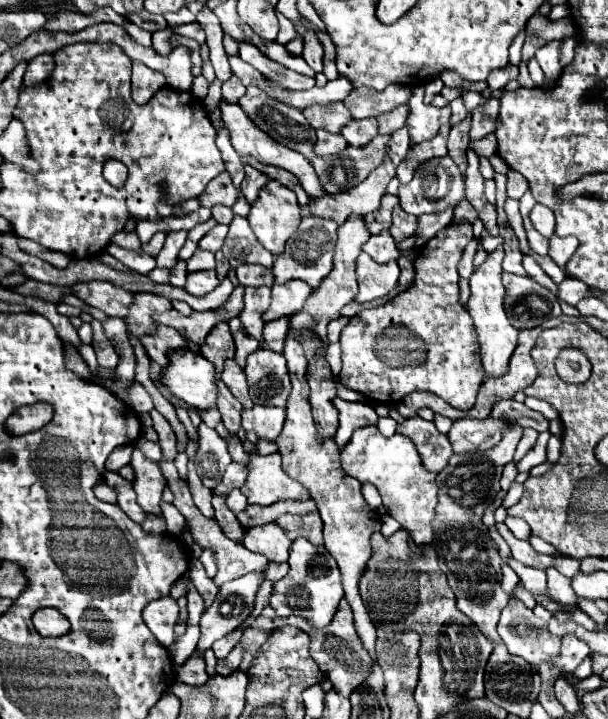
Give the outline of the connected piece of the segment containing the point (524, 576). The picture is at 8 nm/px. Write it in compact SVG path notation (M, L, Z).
M513 557L507 559L507 565L519 575L523 587L533 593L533 595L544 595L547 592L547 576L545 571L537 571L537 569L531 569L531 567L525 567L521 565L519 561L515 561Z

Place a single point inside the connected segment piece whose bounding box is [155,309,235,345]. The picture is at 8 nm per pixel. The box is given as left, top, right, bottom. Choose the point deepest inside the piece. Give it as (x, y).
(197, 326)

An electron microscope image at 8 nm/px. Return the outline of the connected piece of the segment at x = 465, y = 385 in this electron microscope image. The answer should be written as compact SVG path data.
M467 223L441 229L415 259L413 285L381 307L365 309L351 317L341 331L343 369L341 383L367 399L397 405L413 391L427 391L455 409L471 409L479 385L485 379L477 333L469 311L459 303L457 263L465 245L473 239Z

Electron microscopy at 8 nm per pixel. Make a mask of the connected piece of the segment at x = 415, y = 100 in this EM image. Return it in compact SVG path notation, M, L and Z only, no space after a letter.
M424 86L413 87L409 101L411 115L409 115L407 123L409 123L411 139L415 143L431 139L439 131L441 125L451 121L451 107L449 105L445 105L443 109L437 109L433 105L425 105L423 99Z

